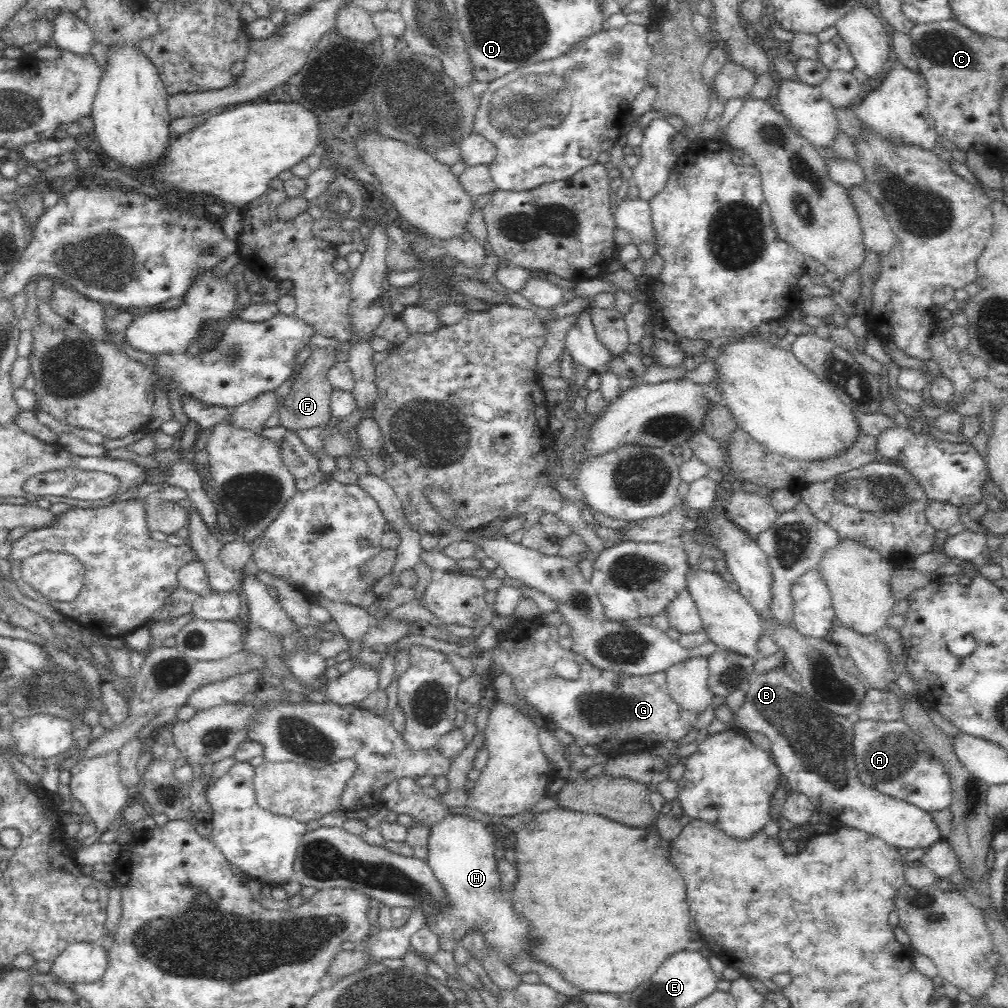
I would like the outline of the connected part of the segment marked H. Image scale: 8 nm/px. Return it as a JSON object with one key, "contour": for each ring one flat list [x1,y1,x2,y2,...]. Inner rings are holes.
{"contour":[[451,813,440,817,433,825,429,826,430,833,428,834,428,856,426,856,426,862,428,863,428,866,432,869,432,872,434,872,434,875,446,885,446,889,448,889,448,893,450,893,451,896,451,910,444,914,444,916,438,918,432,926,430,926,430,930,436,934,438,937,450,937,454,939,454,941,460,941,464,938,464,934,466,934,466,930,468,928,472,928,472,926,479,926,479,928,484,928,485,931,485,941,489,942,489,944,493,944,493,946,497,946,499,950,501,950,500,953,502,953,502,957,505,958,505,960,513,967,513,970,516,970,519,974,526,974,526,973,536,973,540,977,540,983,546,984,547,986,552,987,552,989,556,990,556,992,559,992,560,994,563,994,564,996,567,996,568,998,579,998,583,994,583,990,574,987,572,984,569,984,566,980,562,979,562,975,556,973,556,971,552,971,548,969,548,967,543,966,542,963,538,963,537,961,534,961,530,959,529,954,526,952,526,945,524,945,524,936,526,936,526,922,520,922,520,920,512,920,512,918,518,918,514,917,512,915,512,910,510,910,510,904,508,902,502,902,500,898,498,898,498,894,505,894,504,892,500,891,499,886,499,878,497,873,497,861,494,859,494,849,497,847,495,845,495,842,493,841,493,838,490,836,489,829,487,826,484,826,484,824,480,823,480,821,472,820,472,818,469,818,466,813]]}

